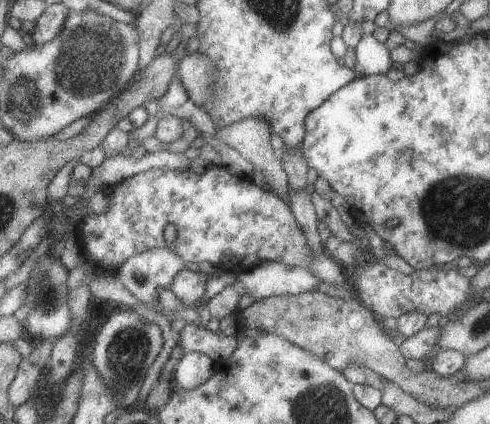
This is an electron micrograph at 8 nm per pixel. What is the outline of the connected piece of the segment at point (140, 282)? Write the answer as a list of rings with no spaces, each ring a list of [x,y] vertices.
[[[167,247],[147,249],[129,257],[115,271],[116,277],[141,304],[155,305],[161,288],[171,289],[174,277],[187,270],[187,261]]]

